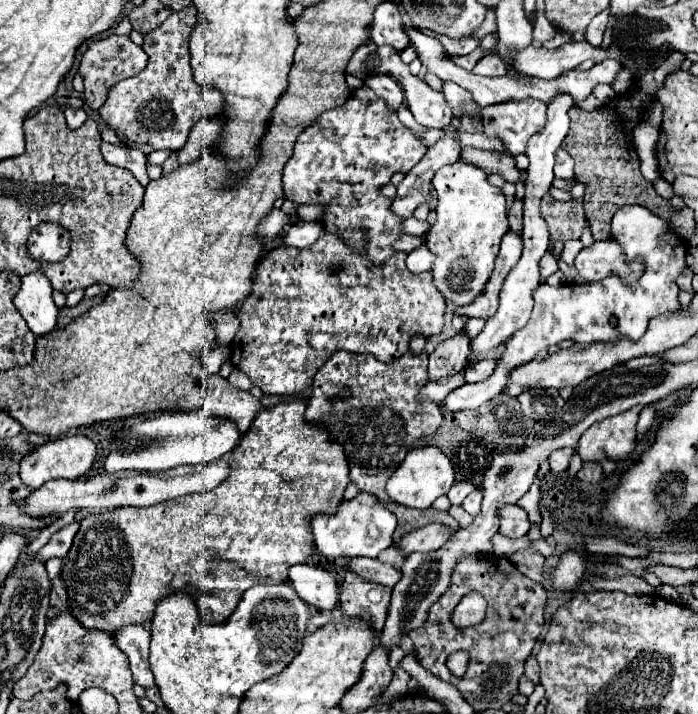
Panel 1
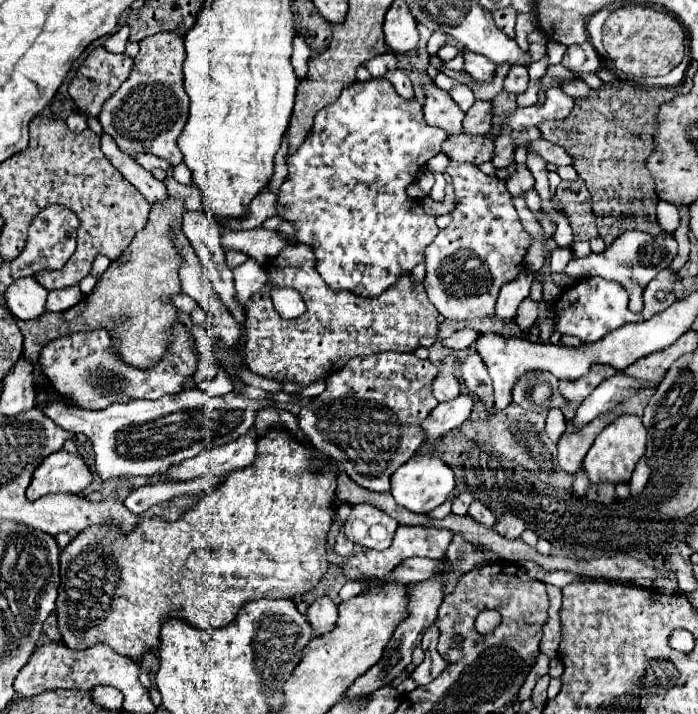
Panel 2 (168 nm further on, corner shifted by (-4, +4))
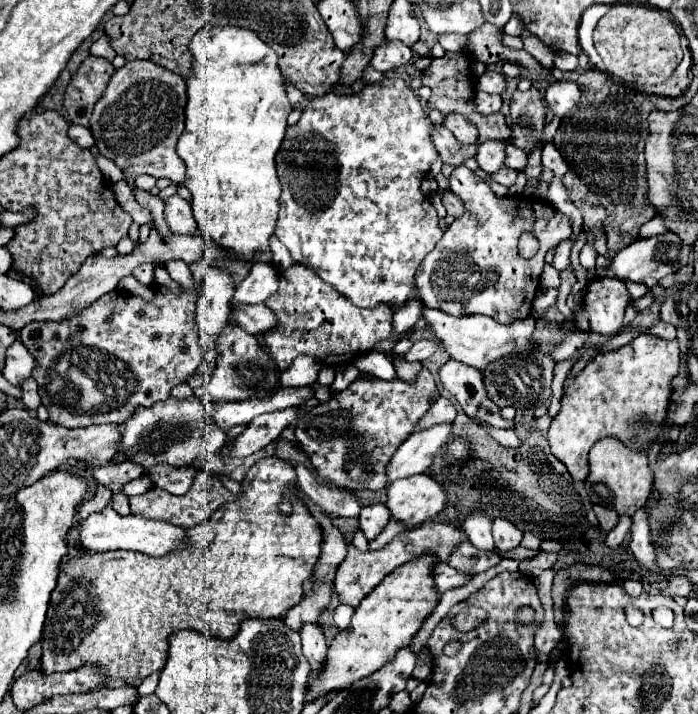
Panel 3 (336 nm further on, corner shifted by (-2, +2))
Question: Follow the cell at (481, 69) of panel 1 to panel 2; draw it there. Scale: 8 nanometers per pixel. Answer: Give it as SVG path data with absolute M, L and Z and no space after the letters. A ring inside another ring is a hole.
M513 66L513 68L509 68L509 72L505 76L505 90L521 94L521 92L525 92L527 80L529 80L527 68L525 66Z

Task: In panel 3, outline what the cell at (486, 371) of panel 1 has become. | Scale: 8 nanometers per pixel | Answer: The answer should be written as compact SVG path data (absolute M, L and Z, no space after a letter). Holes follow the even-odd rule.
M449 360L447 364L441 366L439 380L443 388L455 396L455 400L461 404L461 408L469 418L481 418L495 428L505 428L505 430L515 428L515 422L503 420L499 414L499 406L495 406L495 402L489 400L479 370Z

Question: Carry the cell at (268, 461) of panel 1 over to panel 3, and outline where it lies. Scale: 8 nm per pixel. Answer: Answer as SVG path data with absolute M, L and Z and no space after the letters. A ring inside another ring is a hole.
M261 458L249 472L247 478L243 480L243 488L245 488L245 496L239 496L239 500L225 504L221 510L217 510L213 514L213 518L201 526L189 528L187 536L189 536L189 546L185 550L175 550L163 558L153 558L147 554L139 554L139 552L129 552L129 550L117 550L117 552L103 552L103 554L95 554L89 552L83 558L71 558L67 564L61 564L61 574L57 578L57 586L51 594L51 602L49 602L49 610L47 610L47 622L43 626L43 656L41 656L41 666L39 670L45 674L53 674L53 672L69 672L69 670L77 670L85 664L97 664L101 668L105 668L105 676L109 680L117 680L117 678L125 678L125 680L143 680L149 674L163 670L165 662L167 662L167 638L177 632L177 630L199 630L203 634L207 634L209 638L223 638L223 640L231 640L237 632L239 626L245 618L281 618L287 610L291 610L293 606L297 606L303 598L303 580L311 578L313 574L313 566L319 560L321 554L321 542L323 542L323 534L319 530L317 520L309 514L309 510L297 500L293 504L293 514L291 516L281 516L279 512L279 502L283 500L283 494L293 486L291 482L295 482L295 468L279 458Z

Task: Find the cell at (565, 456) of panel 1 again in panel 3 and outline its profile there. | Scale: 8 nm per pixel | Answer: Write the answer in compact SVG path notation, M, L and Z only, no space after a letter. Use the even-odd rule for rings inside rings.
M641 334L619 350L599 352L575 380L567 380L561 412L549 428L549 446L575 480L587 478L587 454L601 438L617 438L625 446L647 454L655 428L665 424L667 402L671 402L671 378L679 372L679 362L677 340Z

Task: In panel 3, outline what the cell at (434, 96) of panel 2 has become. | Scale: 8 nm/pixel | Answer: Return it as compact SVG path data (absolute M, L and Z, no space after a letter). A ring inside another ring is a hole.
M447 114L443 126L449 128L459 142L463 142L463 144L477 144L477 136L479 136L477 128L471 122L467 122L467 118L463 118L459 114Z

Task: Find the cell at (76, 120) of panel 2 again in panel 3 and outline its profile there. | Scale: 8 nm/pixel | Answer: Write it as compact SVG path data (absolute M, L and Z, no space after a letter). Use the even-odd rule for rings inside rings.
M71 124L71 128L69 128L69 138L71 138L75 144L83 146L83 148L91 148L93 142L95 142L89 128L85 128L85 126L75 126L75 124Z

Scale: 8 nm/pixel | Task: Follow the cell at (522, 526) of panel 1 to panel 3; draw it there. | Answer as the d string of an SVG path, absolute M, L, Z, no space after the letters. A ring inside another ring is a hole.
M497 518L493 522L493 540L495 540L495 546L501 552L517 548L519 542L521 542L521 538L523 538L523 532L519 528L515 528L511 522L501 520L501 518Z

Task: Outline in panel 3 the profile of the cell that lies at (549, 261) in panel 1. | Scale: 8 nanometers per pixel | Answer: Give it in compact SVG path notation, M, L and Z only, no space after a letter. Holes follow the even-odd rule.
M563 240L557 244L555 260L553 260L555 270L565 270L569 266L569 250L571 250L571 240Z

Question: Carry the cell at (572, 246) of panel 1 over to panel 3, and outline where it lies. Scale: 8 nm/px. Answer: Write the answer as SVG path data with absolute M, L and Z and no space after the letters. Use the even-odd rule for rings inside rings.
M585 244L583 250L581 250L581 254L579 254L579 258L581 258L581 266L583 268L595 268L597 252L595 252L595 248L591 248L589 244Z

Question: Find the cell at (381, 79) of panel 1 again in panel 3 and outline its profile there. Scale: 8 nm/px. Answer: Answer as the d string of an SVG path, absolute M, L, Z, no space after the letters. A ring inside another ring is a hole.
M383 40L373 52L371 66L375 70L386 73L391 68L397 68L397 66L403 66L403 64L411 62L411 58L413 58L413 52L411 52L409 46L403 46L403 42L387 42L387 40Z

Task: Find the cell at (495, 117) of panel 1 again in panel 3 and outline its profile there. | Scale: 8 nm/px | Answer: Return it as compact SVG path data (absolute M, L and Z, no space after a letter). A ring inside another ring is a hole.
M571 80L553 82L547 90L547 102L559 116L565 116L579 102L579 98L581 98L581 88L577 82Z

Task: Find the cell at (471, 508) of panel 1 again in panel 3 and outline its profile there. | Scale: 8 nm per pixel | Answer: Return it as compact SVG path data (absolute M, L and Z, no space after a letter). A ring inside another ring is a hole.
M471 514L465 518L463 530L469 534L469 540L475 548L483 552L493 552L493 536L491 536L491 520L483 514Z

